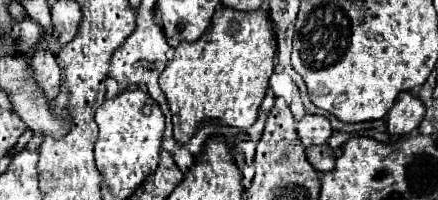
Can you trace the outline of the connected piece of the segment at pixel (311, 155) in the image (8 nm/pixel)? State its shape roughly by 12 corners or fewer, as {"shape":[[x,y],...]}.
{"shape":[[328,144],[308,148],[318,172],[334,170],[336,156]]}

